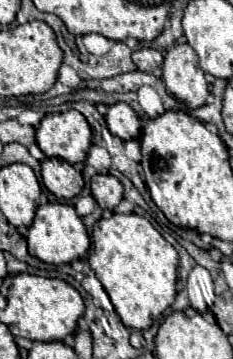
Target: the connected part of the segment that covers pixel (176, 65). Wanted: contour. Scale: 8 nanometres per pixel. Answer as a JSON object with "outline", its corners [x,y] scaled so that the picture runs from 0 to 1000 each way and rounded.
{"outline":[[[751,123],[717,134],[700,173],[700,228],[717,262],[794,284],[811,301],[863,301],[897,267],[897,234],[880,201],[837,162],[837,139],[811,123]]]}

